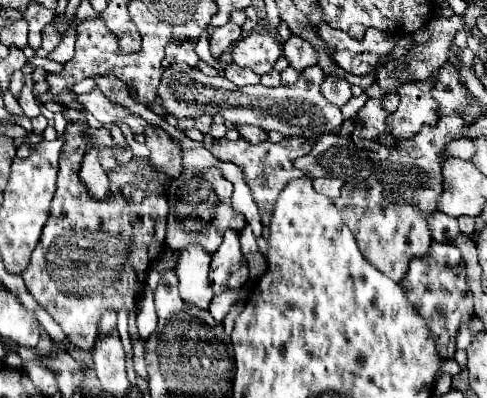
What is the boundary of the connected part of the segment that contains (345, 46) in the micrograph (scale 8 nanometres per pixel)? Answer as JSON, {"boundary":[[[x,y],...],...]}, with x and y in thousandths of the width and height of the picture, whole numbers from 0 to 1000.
{"boundary":[[[659,63],[663,98],[692,118],[688,153],[692,163],[725,188],[758,188],[774,173],[782,148],[795,148],[803,123],[815,113],[815,93],[803,83],[770,78],[766,68],[754,73],[745,98],[723,98],[713,83],[682,73],[674,63]]]}

